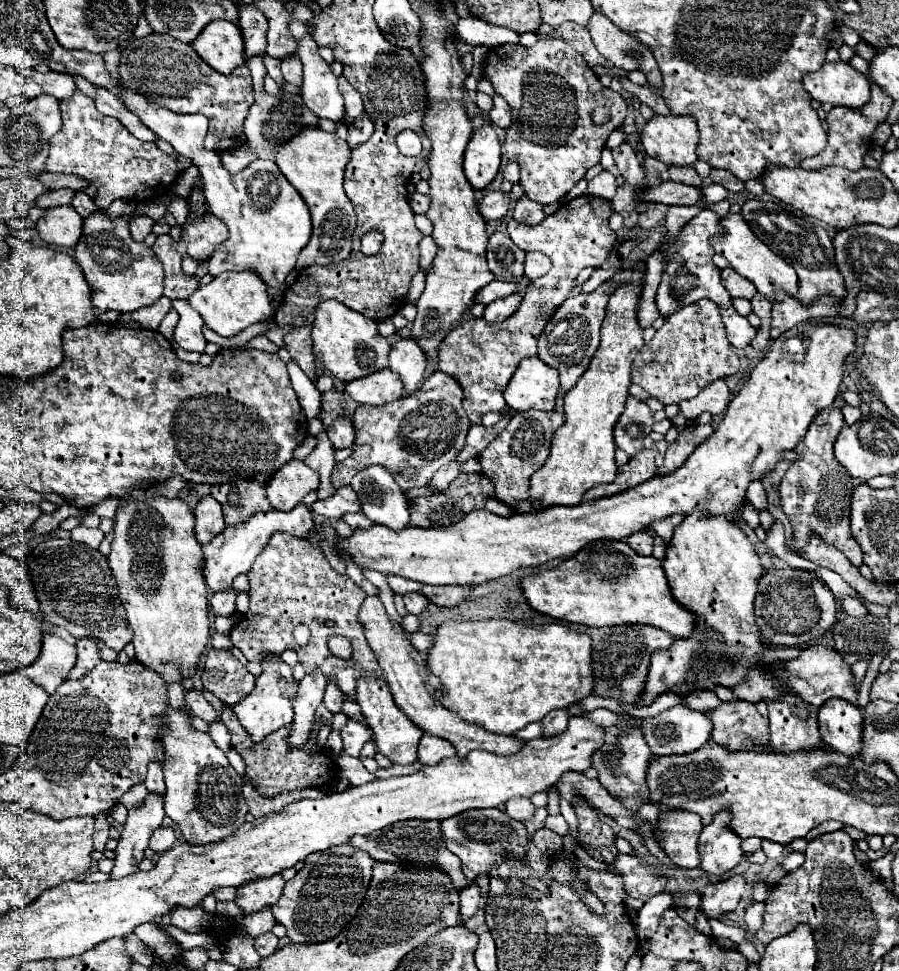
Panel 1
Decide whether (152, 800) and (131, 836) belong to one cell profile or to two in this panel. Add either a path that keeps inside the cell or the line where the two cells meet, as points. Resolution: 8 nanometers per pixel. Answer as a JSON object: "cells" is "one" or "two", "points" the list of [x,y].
{"cells":"one","points":[[142,821]]}

